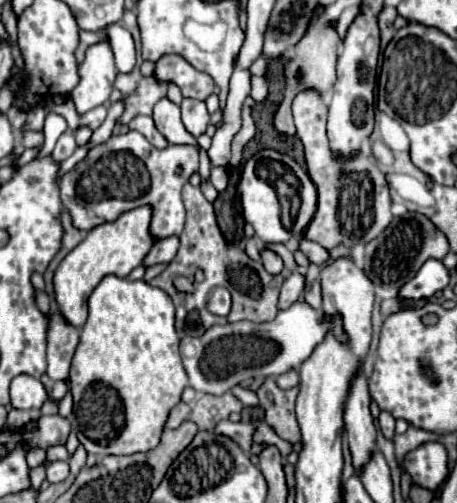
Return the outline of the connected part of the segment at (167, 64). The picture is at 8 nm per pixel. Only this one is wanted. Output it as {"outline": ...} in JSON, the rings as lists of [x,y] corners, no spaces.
{"outline":[[[165,55],[157,61],[155,77],[159,81],[173,81],[181,87],[183,97],[195,97],[205,101],[213,93],[213,79],[205,73],[193,69],[185,59],[177,55]]]}

